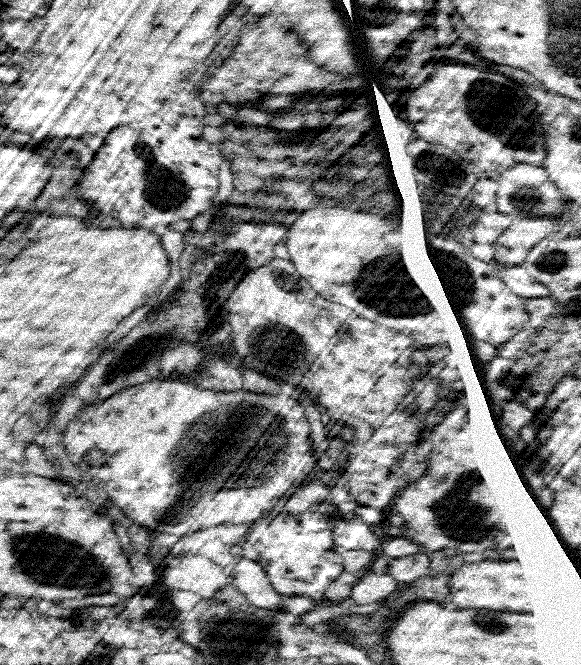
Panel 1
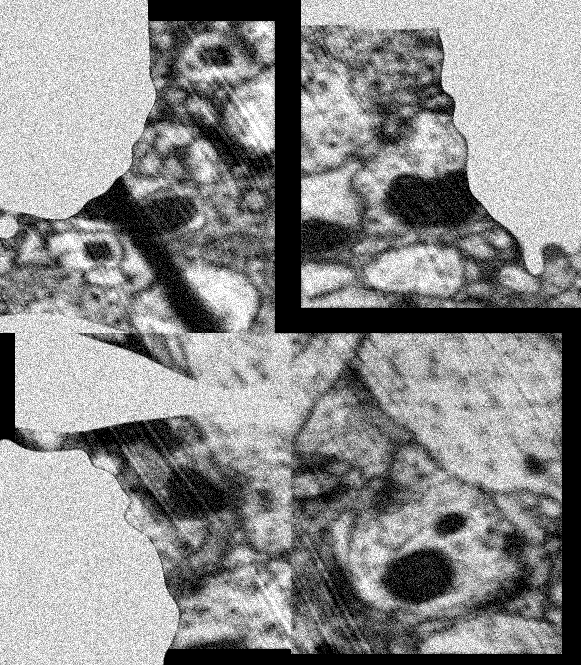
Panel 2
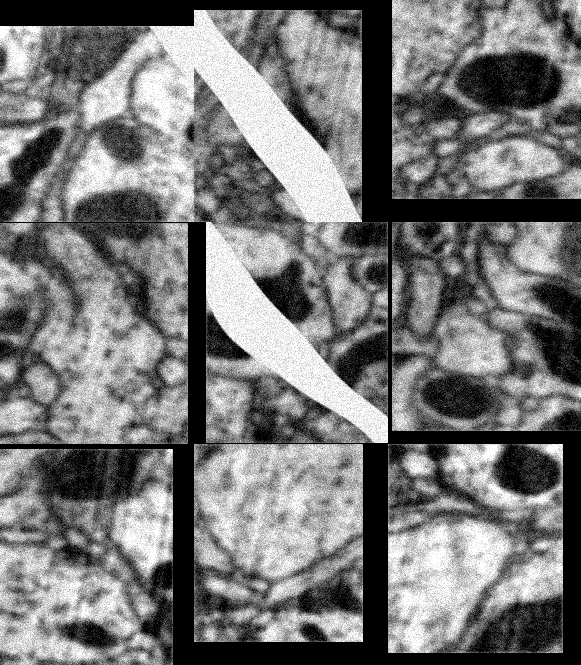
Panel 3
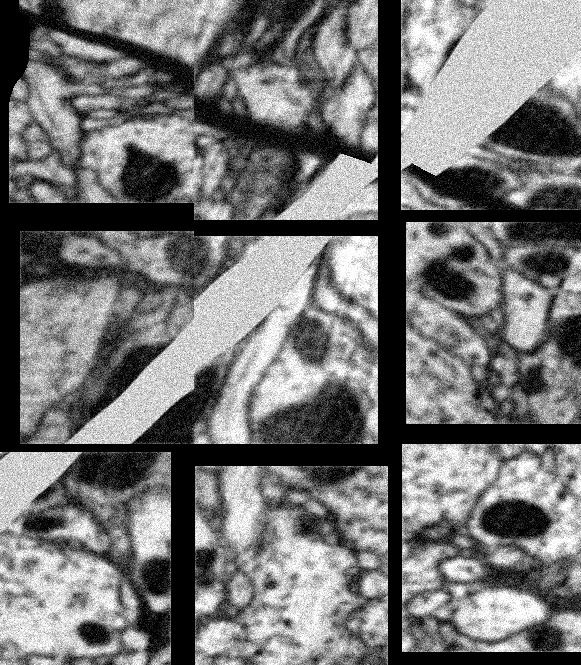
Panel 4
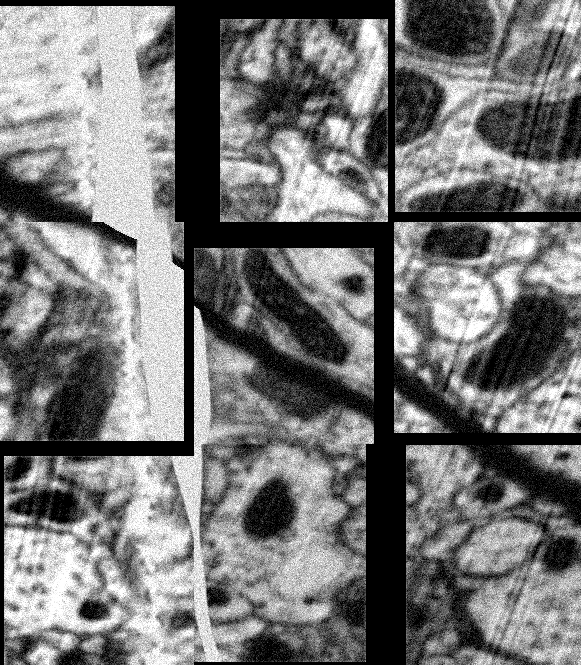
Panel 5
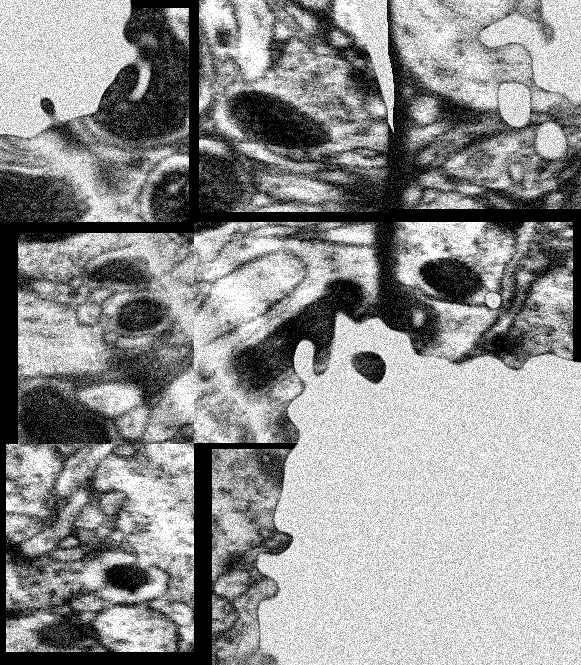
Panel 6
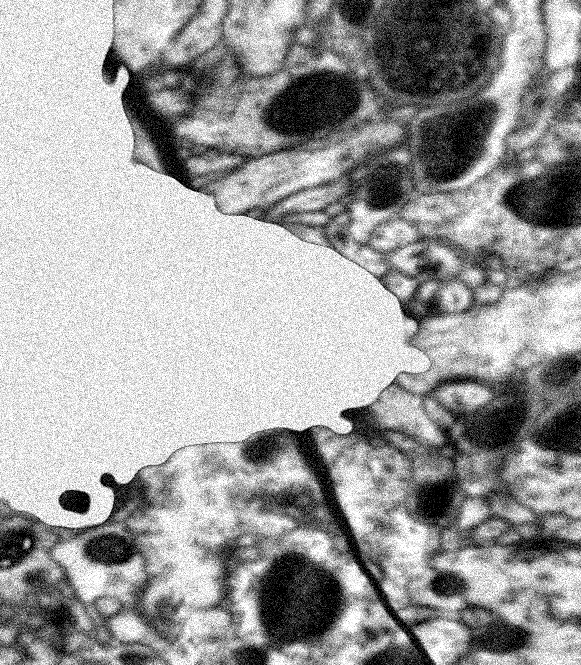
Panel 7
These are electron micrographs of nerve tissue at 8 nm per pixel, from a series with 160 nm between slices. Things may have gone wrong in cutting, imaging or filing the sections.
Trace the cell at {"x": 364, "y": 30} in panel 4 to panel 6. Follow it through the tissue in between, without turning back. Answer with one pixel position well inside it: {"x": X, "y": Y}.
{"x": 216, "y": 15}

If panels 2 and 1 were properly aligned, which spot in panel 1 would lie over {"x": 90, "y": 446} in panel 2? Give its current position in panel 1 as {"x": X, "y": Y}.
{"x": 202, "y": 344}

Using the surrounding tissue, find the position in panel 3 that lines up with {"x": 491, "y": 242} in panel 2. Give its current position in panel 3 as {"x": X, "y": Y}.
{"x": 439, "y": 134}

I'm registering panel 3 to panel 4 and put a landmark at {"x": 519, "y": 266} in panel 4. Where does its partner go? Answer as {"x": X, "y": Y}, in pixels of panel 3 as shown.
{"x": 338, "y": 280}

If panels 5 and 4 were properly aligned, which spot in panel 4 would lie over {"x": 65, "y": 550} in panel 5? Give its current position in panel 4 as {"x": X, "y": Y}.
{"x": 83, "y": 573}

